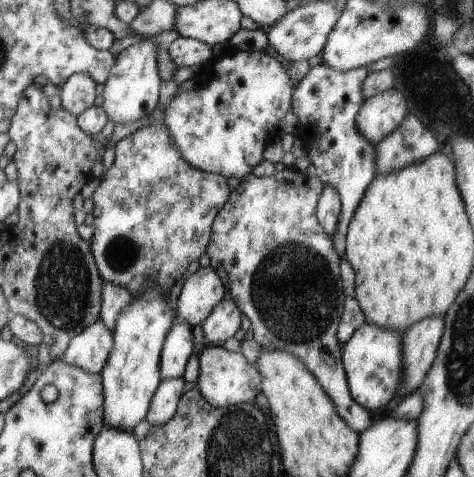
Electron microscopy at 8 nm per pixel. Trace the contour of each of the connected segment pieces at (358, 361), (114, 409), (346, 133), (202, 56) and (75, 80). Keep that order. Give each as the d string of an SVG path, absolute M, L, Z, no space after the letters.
M364 323L356 330L350 341L343 343L344 370L347 370L352 398L369 411L388 405L402 382L402 372L404 372L402 358L403 336L400 336L396 330Z
M158 286L144 292L140 298L122 310L116 328L114 328L114 348L107 358L101 375L104 391L104 426L134 430L147 418L151 406L151 398L162 384L160 362L164 342L171 327L179 319L174 317L168 297L165 297Z
M322 63L311 68L311 72L297 84L295 101L292 102L292 112L299 122L299 135L308 147L308 155L316 168L317 177L324 184L334 186L342 199L342 213L336 234L331 239L340 258L346 256L346 233L352 216L364 191L376 176L376 145L368 142L356 128L356 114L365 101L362 80L366 76L367 66L340 72Z
M178 37L169 45L169 53L177 67L207 65L215 57L212 47L200 40Z
M74 73L62 86L61 106L78 116L96 102L96 82L86 73Z

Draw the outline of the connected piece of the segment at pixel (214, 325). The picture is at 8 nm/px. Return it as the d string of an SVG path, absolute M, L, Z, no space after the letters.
M225 300L216 305L214 312L202 323L202 330L210 342L226 342L230 336L242 333L243 311L234 300Z

